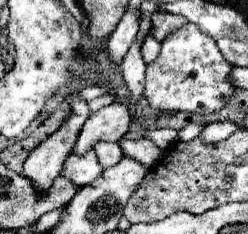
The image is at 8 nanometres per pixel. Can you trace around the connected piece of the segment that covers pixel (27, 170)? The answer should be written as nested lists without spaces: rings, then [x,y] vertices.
[[[74,102],[70,118],[54,132],[48,140],[44,140],[40,146],[36,146],[28,160],[24,162],[24,176],[28,176],[36,186],[46,190],[52,184],[52,178],[56,178],[64,166],[64,160],[72,152],[72,146],[88,120],[90,110],[86,102]]]

